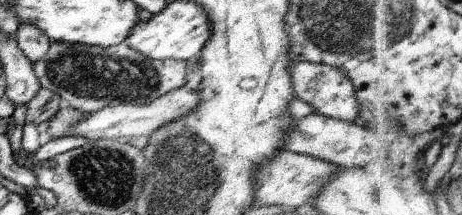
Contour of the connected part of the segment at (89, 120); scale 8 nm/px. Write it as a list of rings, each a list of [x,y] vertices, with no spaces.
[[[198,58],[190,59],[185,62],[185,81],[181,87],[165,92],[160,98],[151,100],[146,104],[137,105],[116,105],[105,106],[99,111],[93,111],[73,125],[67,136],[86,136],[92,141],[98,139],[114,139],[123,141],[131,136],[149,136],[158,127],[177,121],[180,117],[185,117],[201,101],[197,95],[197,88],[201,79],[199,75]]]

